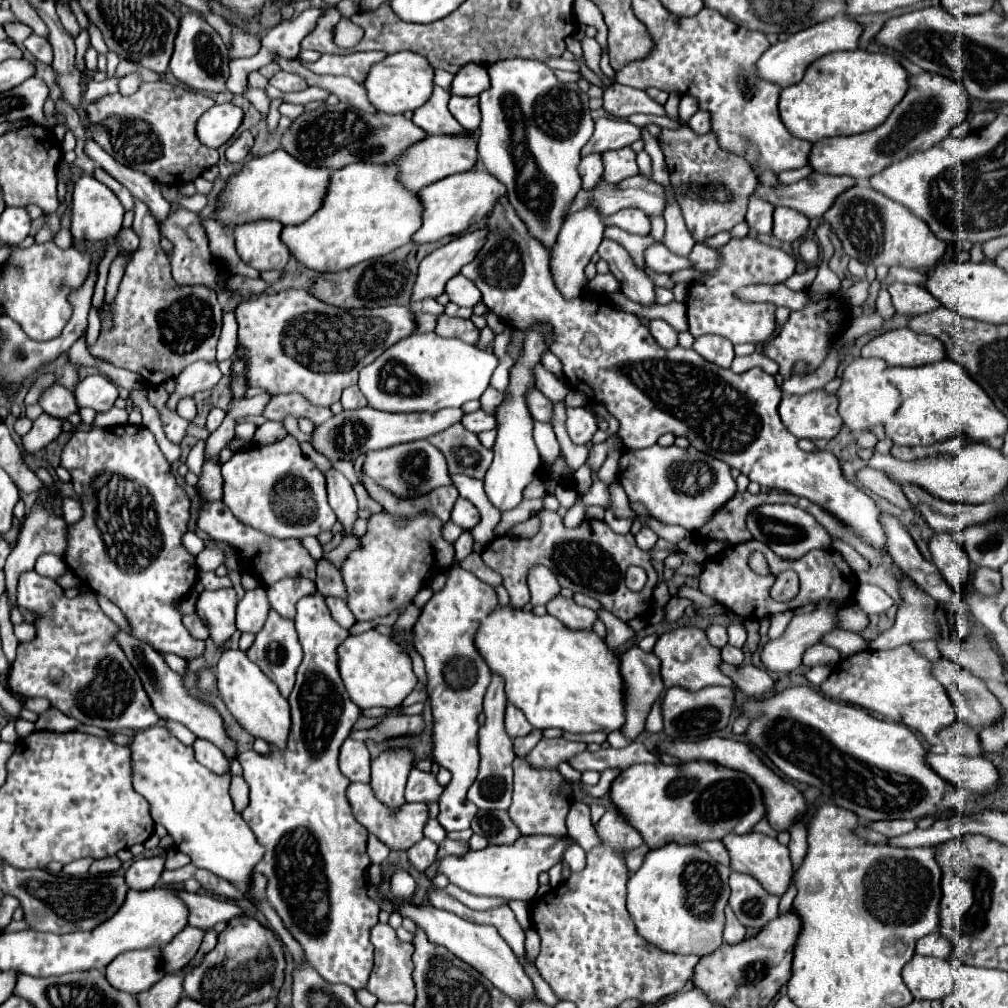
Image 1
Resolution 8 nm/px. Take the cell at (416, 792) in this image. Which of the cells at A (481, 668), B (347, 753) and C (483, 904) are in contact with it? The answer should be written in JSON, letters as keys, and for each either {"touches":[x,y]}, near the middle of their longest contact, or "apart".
{"A":{"touches":[441,793]},"B":"apart","C":"apart"}

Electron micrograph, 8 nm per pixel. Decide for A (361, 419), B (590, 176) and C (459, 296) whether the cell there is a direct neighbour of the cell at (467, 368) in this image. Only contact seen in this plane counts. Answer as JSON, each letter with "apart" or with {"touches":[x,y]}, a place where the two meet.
{"A":{"touches":[413,411]},"B":"apart","C":"apart"}

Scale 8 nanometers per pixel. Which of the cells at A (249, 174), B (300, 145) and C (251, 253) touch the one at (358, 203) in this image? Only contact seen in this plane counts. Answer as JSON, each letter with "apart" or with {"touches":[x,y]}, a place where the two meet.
{"A":{"touches":[317,209]},"B":{"touches":[360,162]},"C":{"touches":[283,243]}}

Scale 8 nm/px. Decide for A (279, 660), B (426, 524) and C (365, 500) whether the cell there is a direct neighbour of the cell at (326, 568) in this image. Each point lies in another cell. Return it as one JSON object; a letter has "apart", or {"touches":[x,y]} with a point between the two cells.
{"A":"apart","B":{"touches":[343,583]},"C":"apart"}

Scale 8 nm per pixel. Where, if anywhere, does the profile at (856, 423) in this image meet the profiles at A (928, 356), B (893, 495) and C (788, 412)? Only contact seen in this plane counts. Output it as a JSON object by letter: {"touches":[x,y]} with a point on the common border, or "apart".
{"A":{"touches":[877,358]},"B":"apart","C":{"touches":[838,410]}}

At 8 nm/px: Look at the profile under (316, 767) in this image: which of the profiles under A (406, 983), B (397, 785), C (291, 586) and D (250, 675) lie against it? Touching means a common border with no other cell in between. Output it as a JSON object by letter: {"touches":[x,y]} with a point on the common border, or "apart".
{"A":{"touches":[372,954]},"B":"apart","C":{"touches":[300,600]},"D":{"touches":[289,729]}}

